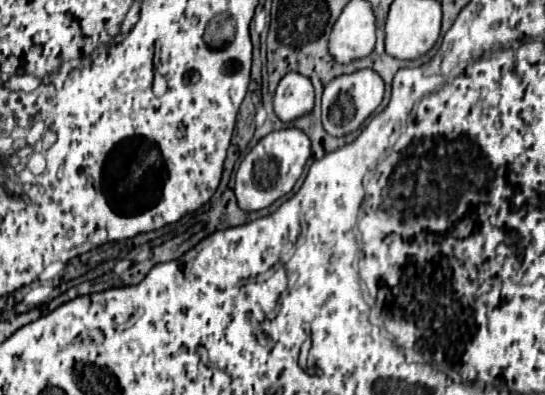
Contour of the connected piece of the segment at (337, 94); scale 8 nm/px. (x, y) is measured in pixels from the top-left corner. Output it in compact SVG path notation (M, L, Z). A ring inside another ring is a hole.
M361 68L351 74L341 74L323 90L323 126L331 136L345 136L361 126L361 122L381 104L385 84L373 68Z

